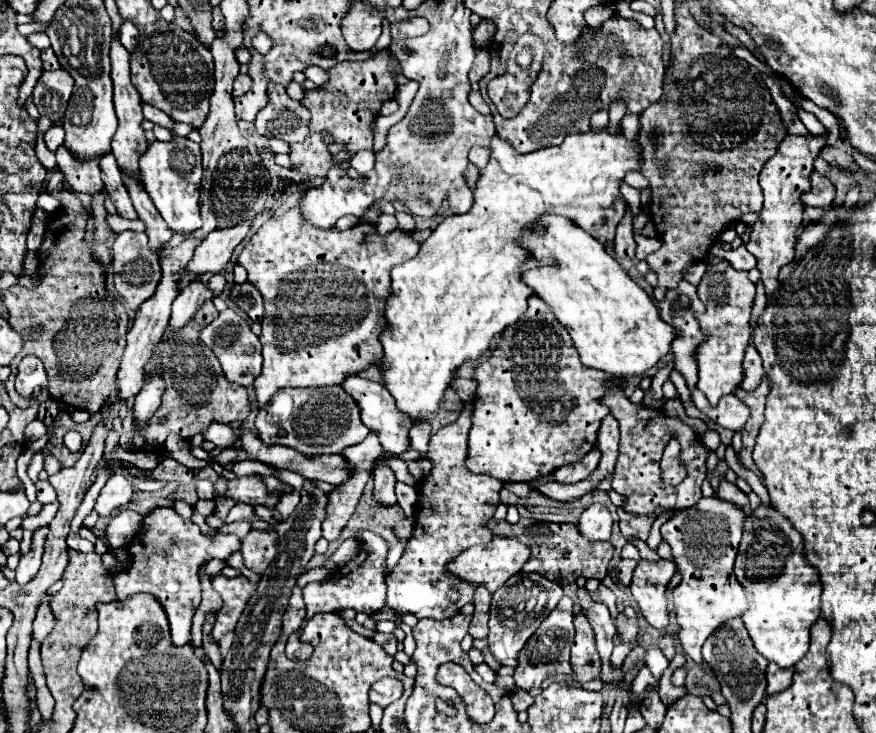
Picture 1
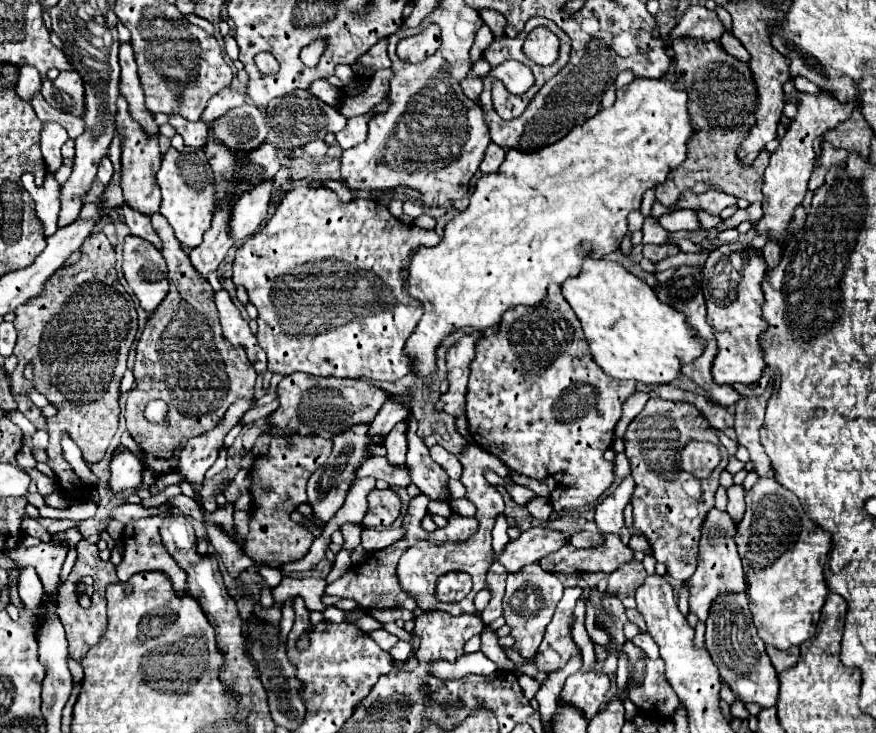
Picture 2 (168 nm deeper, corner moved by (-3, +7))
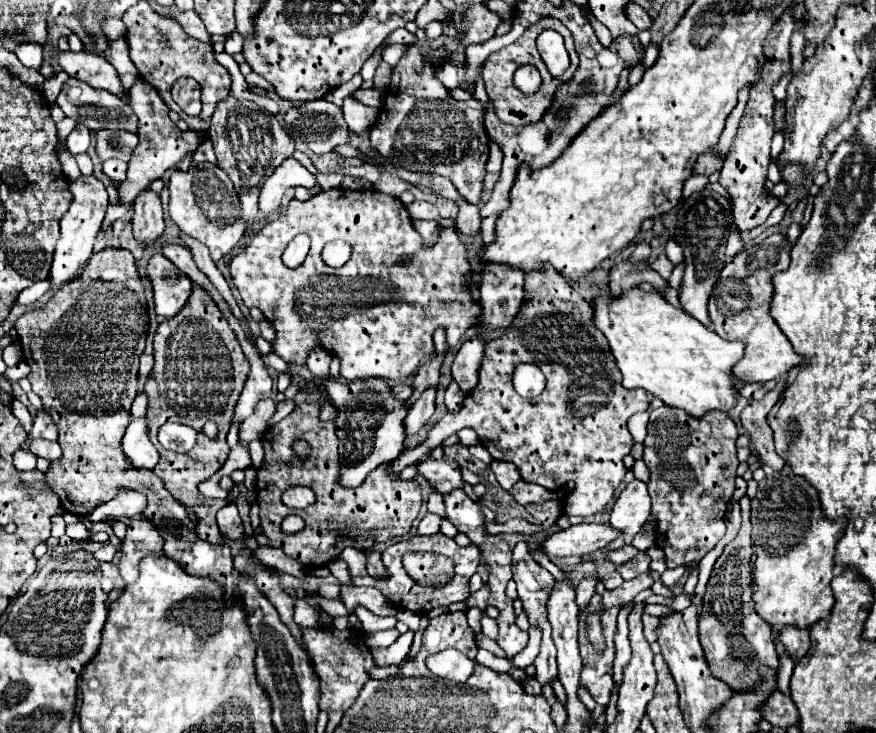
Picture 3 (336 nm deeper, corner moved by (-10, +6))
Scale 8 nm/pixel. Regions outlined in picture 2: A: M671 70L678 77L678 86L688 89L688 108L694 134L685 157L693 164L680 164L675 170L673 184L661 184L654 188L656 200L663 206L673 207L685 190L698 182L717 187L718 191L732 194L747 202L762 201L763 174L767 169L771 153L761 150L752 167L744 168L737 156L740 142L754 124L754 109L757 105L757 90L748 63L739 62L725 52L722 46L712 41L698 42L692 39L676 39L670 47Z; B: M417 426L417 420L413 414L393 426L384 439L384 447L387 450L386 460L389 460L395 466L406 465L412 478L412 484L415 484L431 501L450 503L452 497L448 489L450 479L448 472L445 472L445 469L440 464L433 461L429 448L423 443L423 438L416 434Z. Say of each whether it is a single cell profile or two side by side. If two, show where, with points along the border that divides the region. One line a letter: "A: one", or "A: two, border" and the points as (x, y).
A: one
B: two, border (408, 418), (407, 441), (405, 464)

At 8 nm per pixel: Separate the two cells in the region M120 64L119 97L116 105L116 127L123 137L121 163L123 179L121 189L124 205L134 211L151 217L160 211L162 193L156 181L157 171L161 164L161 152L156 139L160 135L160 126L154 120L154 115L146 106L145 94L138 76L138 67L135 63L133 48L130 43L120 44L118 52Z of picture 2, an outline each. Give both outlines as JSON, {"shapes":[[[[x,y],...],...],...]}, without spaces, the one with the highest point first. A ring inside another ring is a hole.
{"shapes":[[[[130,43],[120,44],[118,61],[120,64],[119,95],[127,101],[129,115],[134,123],[138,123],[144,135],[157,138],[160,135],[160,126],[157,125],[153,113],[146,106],[145,94]]],[[[123,96],[117,97],[116,100],[116,127],[123,137],[121,163],[123,169],[123,179],[121,180],[121,189],[124,197],[124,205],[133,208],[134,211],[151,217],[160,211],[162,193],[156,181],[157,171],[161,164],[161,152],[159,143],[156,138],[150,138],[142,133],[138,123],[134,123],[133,118],[129,115],[128,104]]]]}

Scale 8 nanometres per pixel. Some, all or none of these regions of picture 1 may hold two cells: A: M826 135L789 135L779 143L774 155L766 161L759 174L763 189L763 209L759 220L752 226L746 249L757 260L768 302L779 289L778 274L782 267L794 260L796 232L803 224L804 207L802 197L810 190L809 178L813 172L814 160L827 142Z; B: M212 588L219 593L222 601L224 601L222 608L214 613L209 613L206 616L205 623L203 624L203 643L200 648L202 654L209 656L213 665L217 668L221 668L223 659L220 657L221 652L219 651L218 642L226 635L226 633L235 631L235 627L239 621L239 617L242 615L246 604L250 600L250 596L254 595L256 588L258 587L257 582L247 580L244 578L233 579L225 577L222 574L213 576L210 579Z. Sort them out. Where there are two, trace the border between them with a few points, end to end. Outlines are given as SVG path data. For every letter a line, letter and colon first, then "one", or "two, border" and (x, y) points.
A: one
B: two, border (214, 613), (211, 620), (209, 638), (217, 643)

